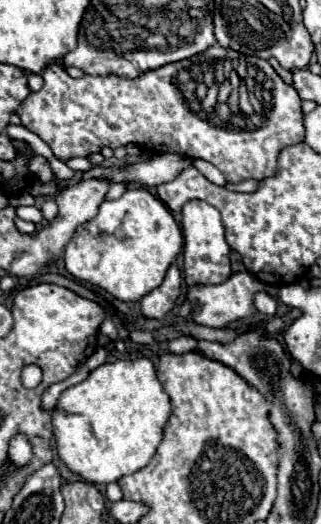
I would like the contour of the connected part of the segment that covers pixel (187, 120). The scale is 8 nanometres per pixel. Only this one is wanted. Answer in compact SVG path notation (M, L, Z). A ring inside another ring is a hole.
M213 45L205 53L191 59L167 63L163 67L157 67L155 71L145 71L135 79L119 77L113 73L83 75L81 79L73 79L65 73L61 65L51 63L43 71L43 81L45 83L41 91L29 93L29 97L17 109L17 115L21 117L21 125L37 133L53 149L53 155L63 163L73 157L89 157L91 153L101 153L103 147L117 149L121 145L135 143L151 153L181 153L191 159L205 159L213 163L227 177L229 183L239 183L245 179L263 181L279 171L279 151L283 147L303 143L305 137L301 99L291 85L283 83L269 61L241 55L237 51L231 51L229 59L229 49L219 45ZM225 69L231 69L231 75L237 73L237 85L231 85L231 91L239 91L239 101L233 105L229 105L227 101L219 103L215 99L215 89L231 79ZM247 105L251 107L249 115L245 111Z

